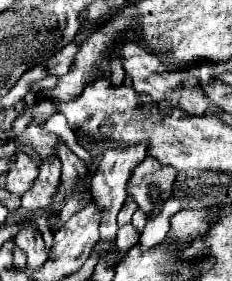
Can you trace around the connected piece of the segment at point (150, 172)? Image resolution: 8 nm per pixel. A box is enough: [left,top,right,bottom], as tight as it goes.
[127,156,177,216]

